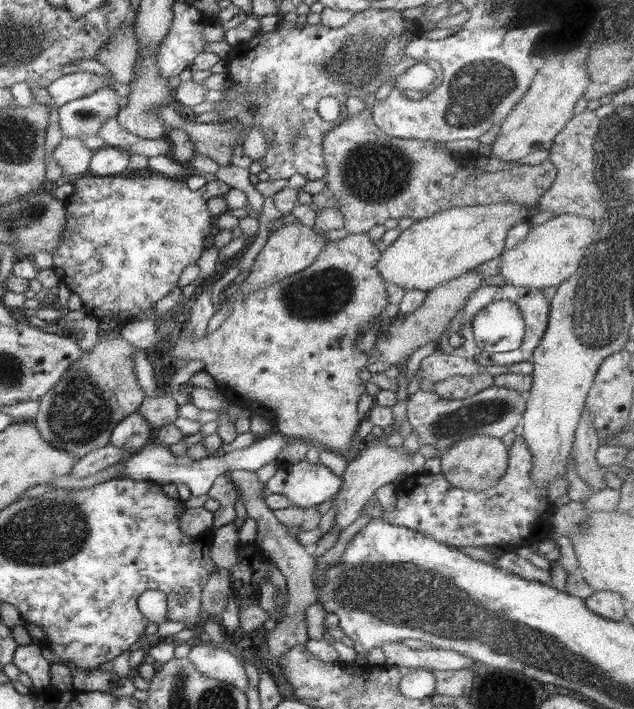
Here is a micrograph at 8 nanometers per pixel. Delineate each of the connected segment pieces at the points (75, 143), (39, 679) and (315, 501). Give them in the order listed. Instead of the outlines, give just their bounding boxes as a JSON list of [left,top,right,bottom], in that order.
[[52,136,94,180],[12,642,51,692],[265,458,342,509]]

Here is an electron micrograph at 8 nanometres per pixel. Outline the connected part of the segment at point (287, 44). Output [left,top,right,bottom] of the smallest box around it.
[214,9,420,180]

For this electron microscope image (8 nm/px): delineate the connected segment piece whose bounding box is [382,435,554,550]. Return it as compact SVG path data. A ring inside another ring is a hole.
M520 435L512 444L506 474L490 489L470 491L452 487L441 473L422 472L404 477L395 486L394 507L382 511L382 520L411 528L451 547L493 545L504 550L531 547L548 536L549 519L554 510L548 499L548 487L538 487L532 481L532 465L532 453Z

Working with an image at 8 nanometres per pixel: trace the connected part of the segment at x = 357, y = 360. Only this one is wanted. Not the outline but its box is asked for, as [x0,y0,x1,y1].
[174,232,389,456]

